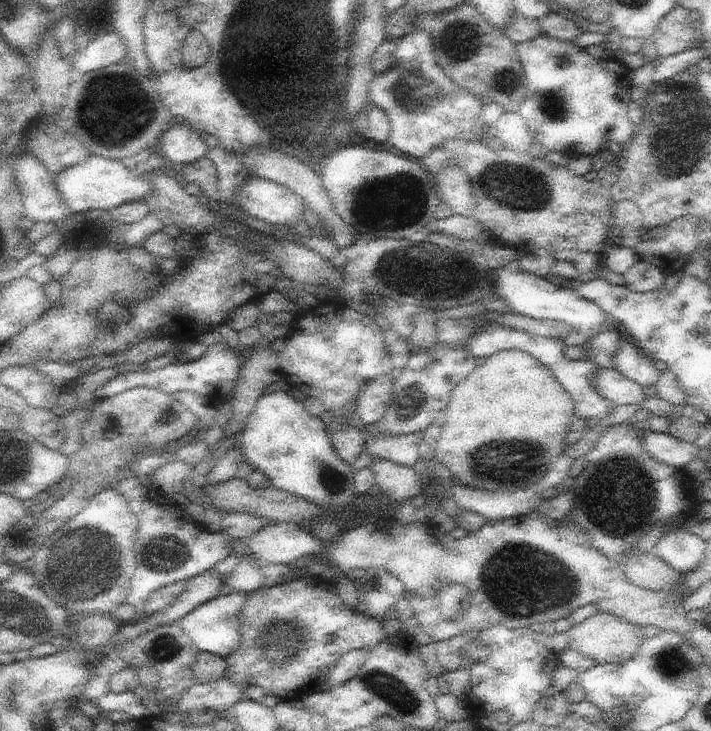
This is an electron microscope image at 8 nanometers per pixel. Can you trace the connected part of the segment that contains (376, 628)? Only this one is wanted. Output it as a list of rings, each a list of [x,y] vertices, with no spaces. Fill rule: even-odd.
[[[308,574],[306,577],[294,577],[290,580],[285,580],[282,583],[277,583],[271,587],[260,587],[256,592],[253,592],[246,601],[244,608],[242,609],[242,616],[240,619],[240,644],[236,647],[236,650],[230,651],[228,656],[224,658],[226,663],[226,670],[224,677],[229,678],[235,684],[246,683],[247,685],[262,686],[264,690],[270,695],[277,696],[280,701],[292,702],[292,700],[304,700],[308,695],[322,691],[323,684],[330,678],[330,673],[334,670],[336,663],[351,650],[367,650],[371,651],[375,646],[378,646],[386,637],[389,636],[386,628],[382,625],[383,619],[379,619],[369,615],[368,612],[359,612],[356,609],[352,610],[350,606],[344,603],[344,600],[340,597],[339,583],[331,579],[326,579],[318,575]]]

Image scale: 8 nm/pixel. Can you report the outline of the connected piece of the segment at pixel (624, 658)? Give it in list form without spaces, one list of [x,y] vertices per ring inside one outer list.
[[[599,611],[584,622],[572,625],[567,632],[569,636],[568,648],[593,658],[598,665],[625,663],[635,656],[647,639],[640,628],[640,625],[632,624],[619,616]]]

